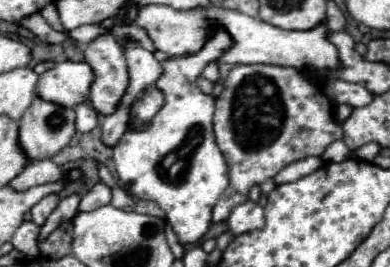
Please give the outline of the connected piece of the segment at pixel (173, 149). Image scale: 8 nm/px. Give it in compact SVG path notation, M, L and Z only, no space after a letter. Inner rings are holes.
M213 24L199 52L169 56L169 60L159 62L163 72L153 86L163 94L161 110L145 130L129 126L113 146L113 160L123 188L131 196L157 202L181 244L195 244L207 234L213 222L213 206L229 186L229 166L213 134L215 100L201 92L197 80L203 68L211 62L217 64L233 44L233 36L221 24Z

